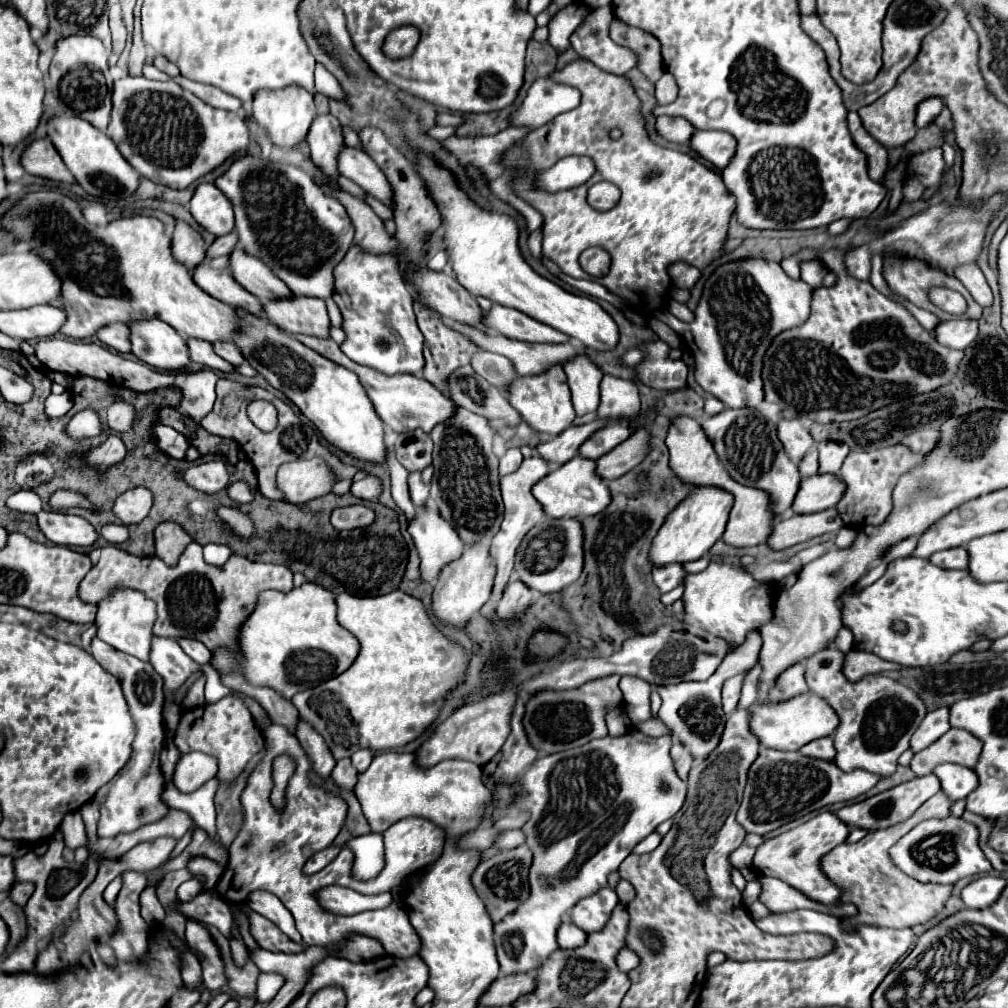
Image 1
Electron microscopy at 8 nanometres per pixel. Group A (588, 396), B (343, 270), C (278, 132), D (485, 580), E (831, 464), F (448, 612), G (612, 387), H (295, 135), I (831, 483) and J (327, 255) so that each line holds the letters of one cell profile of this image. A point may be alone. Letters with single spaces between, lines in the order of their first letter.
A
B
C H
D F
E
G
I
J

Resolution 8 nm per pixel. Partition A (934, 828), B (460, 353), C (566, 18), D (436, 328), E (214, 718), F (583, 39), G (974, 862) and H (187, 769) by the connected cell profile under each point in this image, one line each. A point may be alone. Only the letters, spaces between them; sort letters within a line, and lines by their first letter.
A G
B D
C
E
F
H

